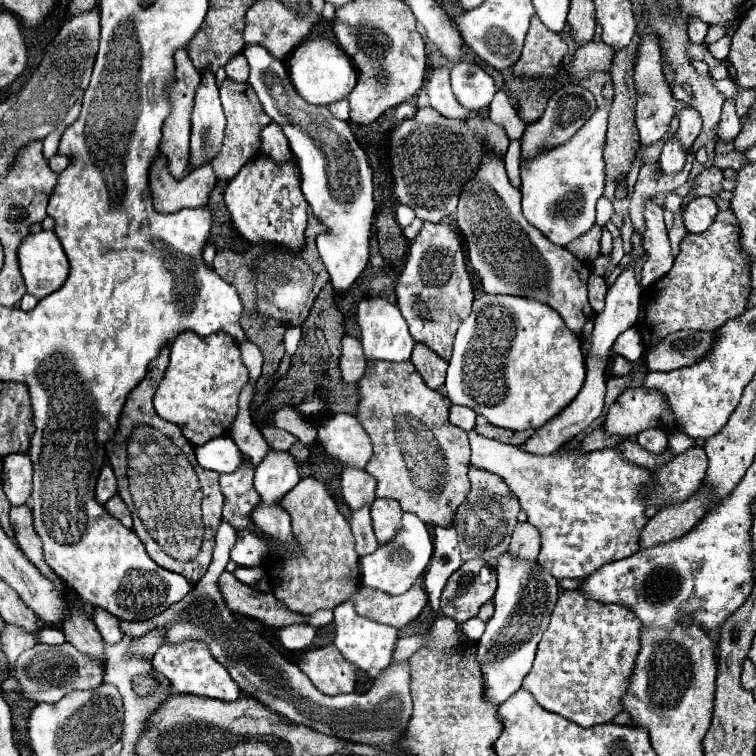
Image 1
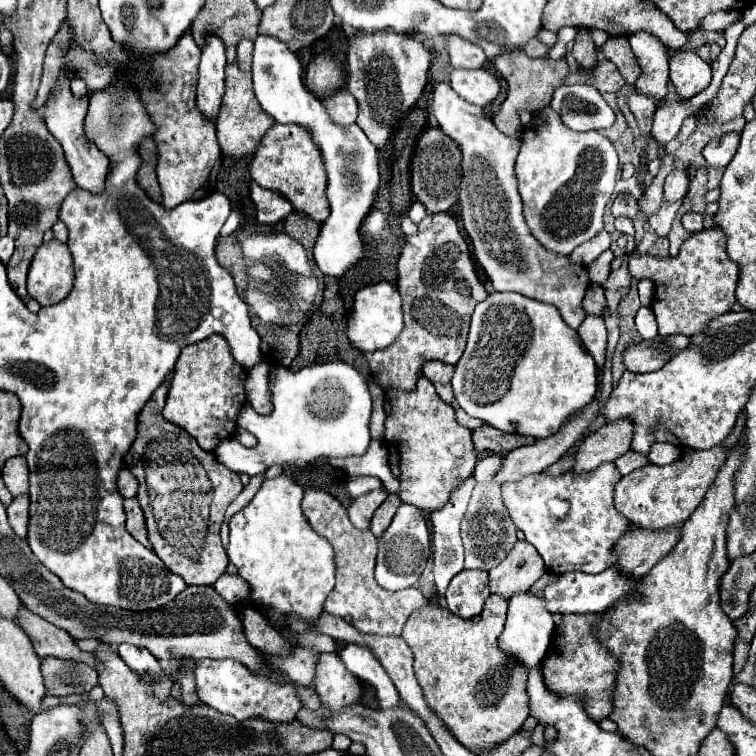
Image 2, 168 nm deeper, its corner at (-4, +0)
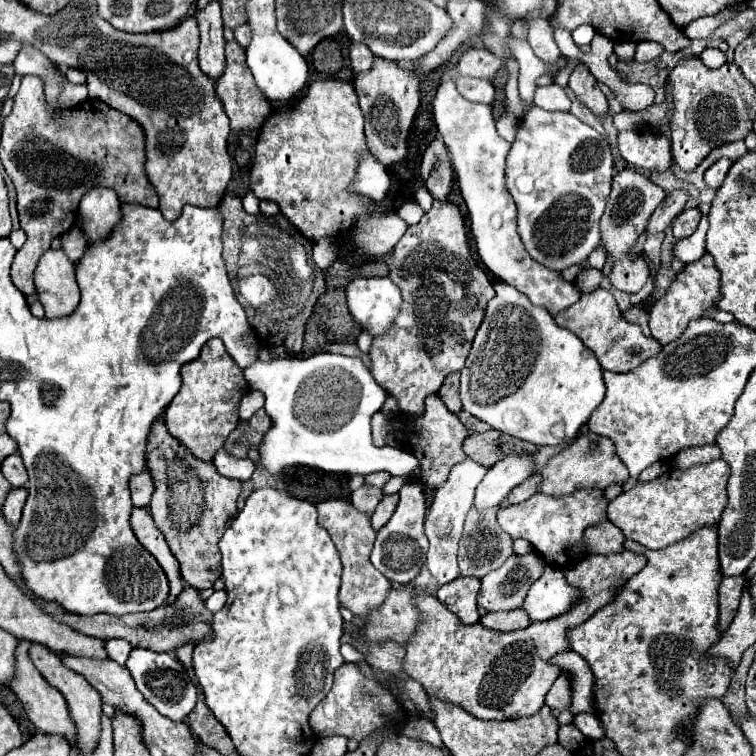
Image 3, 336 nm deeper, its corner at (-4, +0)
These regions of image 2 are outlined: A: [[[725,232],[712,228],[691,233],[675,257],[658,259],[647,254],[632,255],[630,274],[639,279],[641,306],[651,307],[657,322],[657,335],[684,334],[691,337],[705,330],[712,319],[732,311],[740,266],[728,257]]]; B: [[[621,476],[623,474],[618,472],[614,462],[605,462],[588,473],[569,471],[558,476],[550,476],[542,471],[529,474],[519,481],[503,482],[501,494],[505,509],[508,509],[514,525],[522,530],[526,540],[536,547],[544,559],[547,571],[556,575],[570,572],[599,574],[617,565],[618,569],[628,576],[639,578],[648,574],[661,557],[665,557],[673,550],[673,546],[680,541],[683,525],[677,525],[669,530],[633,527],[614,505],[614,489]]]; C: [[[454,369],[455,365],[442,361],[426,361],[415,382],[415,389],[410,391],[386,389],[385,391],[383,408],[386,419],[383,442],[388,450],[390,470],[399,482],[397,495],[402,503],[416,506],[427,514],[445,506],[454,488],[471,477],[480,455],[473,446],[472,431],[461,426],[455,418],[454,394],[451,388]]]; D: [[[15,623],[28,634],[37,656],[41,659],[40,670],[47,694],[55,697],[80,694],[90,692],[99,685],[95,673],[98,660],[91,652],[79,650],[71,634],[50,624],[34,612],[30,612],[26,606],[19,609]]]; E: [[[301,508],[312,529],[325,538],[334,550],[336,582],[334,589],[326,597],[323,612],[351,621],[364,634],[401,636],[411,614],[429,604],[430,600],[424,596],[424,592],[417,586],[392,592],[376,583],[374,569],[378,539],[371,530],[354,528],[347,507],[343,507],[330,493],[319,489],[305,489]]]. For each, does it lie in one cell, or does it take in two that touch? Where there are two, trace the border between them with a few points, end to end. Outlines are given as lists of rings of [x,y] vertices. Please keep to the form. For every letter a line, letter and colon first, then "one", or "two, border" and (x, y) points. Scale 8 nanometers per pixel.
A: two, border (639, 279), (648, 278), (654, 285), (651, 306)
B: two, border (632, 526), (617, 540), (614, 546), (618, 556), (617, 564)
C: two, border (421, 372), (431, 383), (437, 395), (442, 400), (453, 404)
D: two, border (41, 659), (44, 656), (55, 656), (66, 660), (82, 661), (94, 668)
E: one

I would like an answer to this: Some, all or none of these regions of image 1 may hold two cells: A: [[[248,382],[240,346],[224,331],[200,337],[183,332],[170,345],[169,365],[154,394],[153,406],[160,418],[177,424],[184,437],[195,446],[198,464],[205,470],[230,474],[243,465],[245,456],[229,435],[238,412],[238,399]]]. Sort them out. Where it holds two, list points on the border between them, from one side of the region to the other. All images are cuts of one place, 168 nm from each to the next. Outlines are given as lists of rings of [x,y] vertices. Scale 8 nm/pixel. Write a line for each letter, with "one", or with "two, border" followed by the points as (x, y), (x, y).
A: two, border (228, 435), (218, 435), (201, 445), (195, 446)

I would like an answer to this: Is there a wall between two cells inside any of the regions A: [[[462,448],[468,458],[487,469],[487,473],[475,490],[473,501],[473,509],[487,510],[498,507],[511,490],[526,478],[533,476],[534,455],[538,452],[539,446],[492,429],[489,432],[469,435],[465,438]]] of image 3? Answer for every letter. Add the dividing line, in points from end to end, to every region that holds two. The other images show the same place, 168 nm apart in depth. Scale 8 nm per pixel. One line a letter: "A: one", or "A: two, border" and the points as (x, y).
A: two, border (533, 455), (530, 453), (508, 455), (487, 469)

